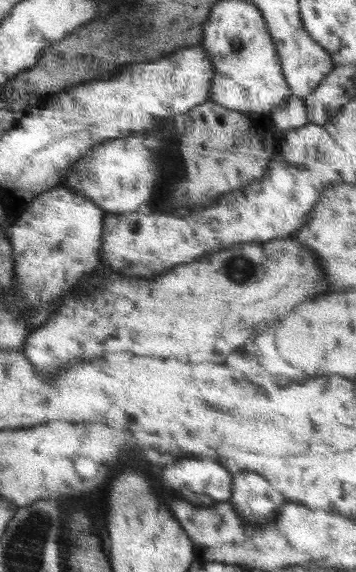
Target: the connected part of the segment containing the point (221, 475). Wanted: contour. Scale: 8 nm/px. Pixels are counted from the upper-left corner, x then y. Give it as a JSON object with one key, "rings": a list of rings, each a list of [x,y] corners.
{"rings":[[[183,459],[160,472],[163,487],[179,491],[187,487],[195,493],[209,495],[217,502],[228,501],[232,492],[232,473],[211,459]]]}

